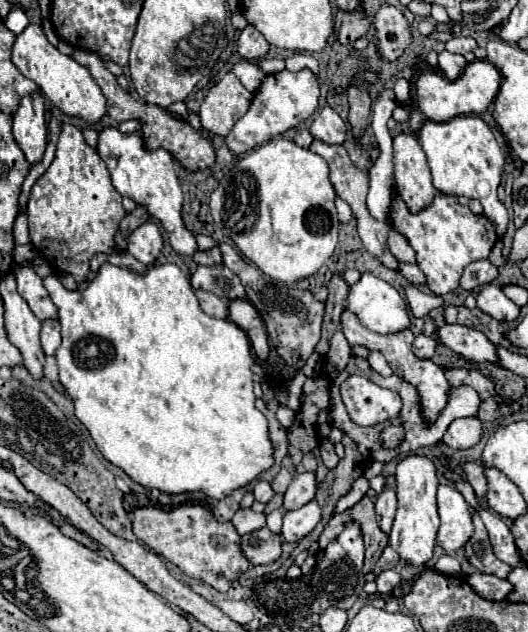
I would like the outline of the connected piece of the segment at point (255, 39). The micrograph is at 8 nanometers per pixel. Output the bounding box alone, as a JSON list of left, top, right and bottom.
[239,25,269,61]

